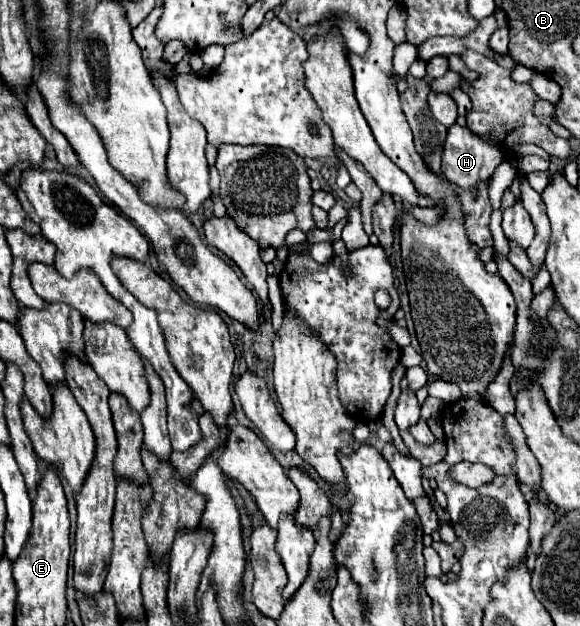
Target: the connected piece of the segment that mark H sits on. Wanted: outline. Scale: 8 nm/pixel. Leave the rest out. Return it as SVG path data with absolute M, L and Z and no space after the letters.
M458 124L448 128L448 138L442 152L442 174L448 182L460 186L462 190L476 190L478 182L486 182L502 160L504 160L504 154L492 148L492 144L486 144L482 136L474 136L470 128L462 128Z

